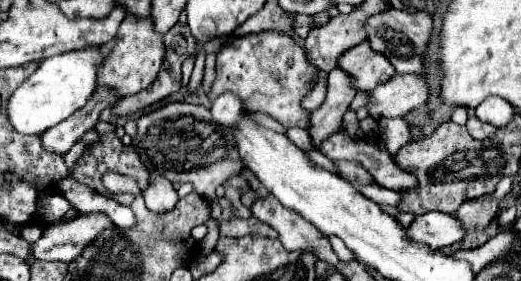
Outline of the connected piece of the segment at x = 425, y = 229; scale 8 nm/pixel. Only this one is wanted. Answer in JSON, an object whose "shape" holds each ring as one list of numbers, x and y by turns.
{"shape":[[429,211,425,215,417,215,407,227,407,233,413,241,427,243,431,249,443,249,461,241,465,237,465,227,457,215]]}

